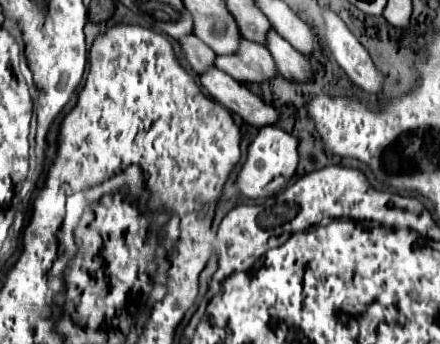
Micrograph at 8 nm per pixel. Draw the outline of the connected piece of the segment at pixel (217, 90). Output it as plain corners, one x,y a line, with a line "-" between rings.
209,66
203,74
199,74
199,82
219,104
239,114
247,124
261,128
265,124
277,122
279,112
273,110
273,106
267,106
265,102
261,102
261,98
251,94
229,74

